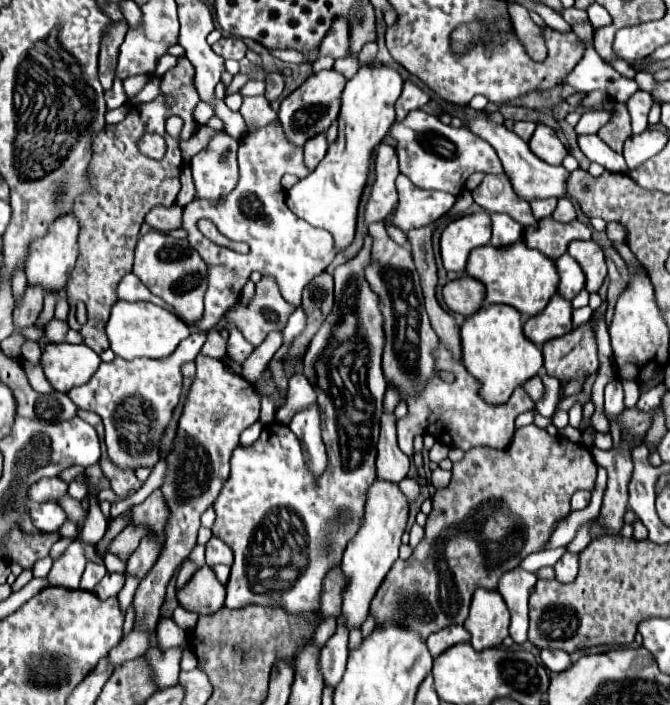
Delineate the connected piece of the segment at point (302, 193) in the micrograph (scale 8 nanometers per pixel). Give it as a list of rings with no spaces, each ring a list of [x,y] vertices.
[[[361,66],[359,72],[347,82],[339,112],[339,136],[329,146],[327,156],[319,166],[291,190],[287,190],[287,206],[293,214],[303,218],[315,228],[331,232],[335,252],[341,252],[353,242],[357,226],[357,210],[363,188],[369,178],[369,164],[373,150],[385,138],[395,122],[395,102],[401,96],[403,78],[387,66]]]

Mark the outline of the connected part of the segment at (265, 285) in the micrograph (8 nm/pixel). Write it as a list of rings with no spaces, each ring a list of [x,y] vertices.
[[[261,278],[257,284],[255,296],[249,304],[237,302],[231,312],[217,324],[217,330],[227,328],[227,324],[235,324],[247,342],[259,346],[269,332],[283,330],[287,318],[295,312],[295,306],[285,302],[275,286],[273,278]]]

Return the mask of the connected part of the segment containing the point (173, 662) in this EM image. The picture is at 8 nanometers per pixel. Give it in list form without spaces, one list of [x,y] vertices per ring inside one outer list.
[[[149,648],[145,658],[153,668],[155,674],[155,682],[159,688],[167,688],[167,686],[175,686],[179,680],[179,660],[181,654],[185,652],[183,648],[171,648],[171,650],[159,650],[159,648]]]

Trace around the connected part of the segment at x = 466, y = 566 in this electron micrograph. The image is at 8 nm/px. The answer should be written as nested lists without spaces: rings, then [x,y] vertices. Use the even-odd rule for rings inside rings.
[[[535,424],[517,428],[513,442],[505,450],[489,446],[475,446],[465,452],[461,462],[453,464],[453,476],[447,488],[435,492],[433,510],[425,524],[425,538],[413,550],[409,560],[397,560],[383,584],[379,586],[371,614],[377,624],[391,620],[395,624],[417,630],[423,638],[439,632],[451,624],[463,624],[469,614],[471,596],[479,588],[495,590],[501,574],[519,566],[519,562],[537,552],[555,530],[555,522],[565,518],[569,510],[569,498],[575,490],[593,490],[597,478],[597,464],[591,452],[583,444],[575,444],[563,436],[549,436]]]

